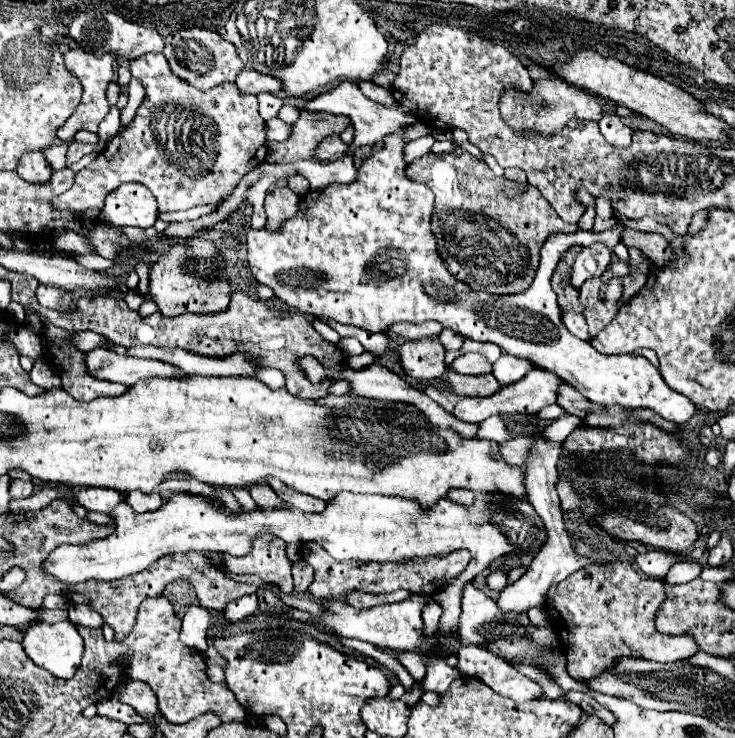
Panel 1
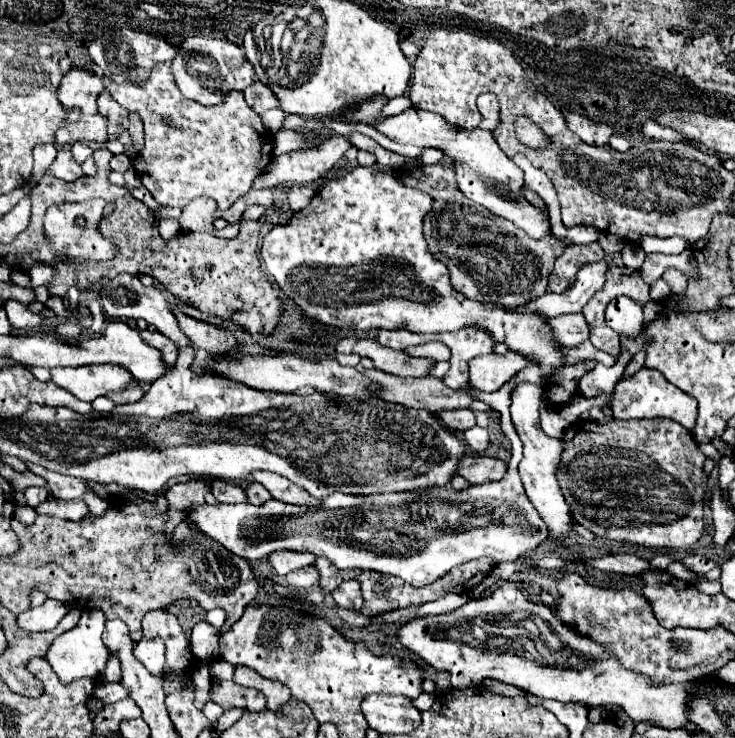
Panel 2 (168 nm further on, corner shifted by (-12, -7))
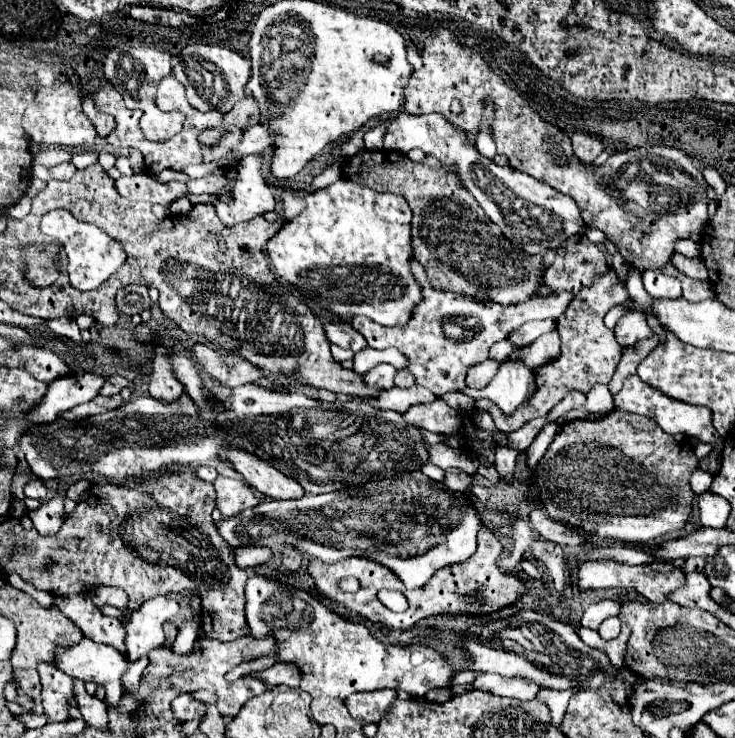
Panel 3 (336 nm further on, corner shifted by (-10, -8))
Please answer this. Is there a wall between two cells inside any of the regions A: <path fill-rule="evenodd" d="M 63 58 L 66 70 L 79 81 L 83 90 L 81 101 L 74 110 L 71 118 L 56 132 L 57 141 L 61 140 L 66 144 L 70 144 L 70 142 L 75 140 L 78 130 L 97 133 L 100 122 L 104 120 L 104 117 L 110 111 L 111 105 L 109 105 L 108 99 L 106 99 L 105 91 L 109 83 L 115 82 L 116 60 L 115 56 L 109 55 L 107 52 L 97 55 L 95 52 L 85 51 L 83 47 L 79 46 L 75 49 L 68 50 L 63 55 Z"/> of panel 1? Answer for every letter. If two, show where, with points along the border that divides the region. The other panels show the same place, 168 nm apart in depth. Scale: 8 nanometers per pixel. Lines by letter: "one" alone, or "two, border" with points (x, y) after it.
A: one

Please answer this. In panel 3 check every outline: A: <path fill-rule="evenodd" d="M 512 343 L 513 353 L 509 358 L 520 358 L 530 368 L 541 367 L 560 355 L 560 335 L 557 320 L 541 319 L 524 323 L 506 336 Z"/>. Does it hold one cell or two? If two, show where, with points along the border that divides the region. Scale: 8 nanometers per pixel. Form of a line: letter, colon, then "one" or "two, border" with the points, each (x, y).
A: two, border (556, 330), (546, 331), (527, 346), (514, 349)

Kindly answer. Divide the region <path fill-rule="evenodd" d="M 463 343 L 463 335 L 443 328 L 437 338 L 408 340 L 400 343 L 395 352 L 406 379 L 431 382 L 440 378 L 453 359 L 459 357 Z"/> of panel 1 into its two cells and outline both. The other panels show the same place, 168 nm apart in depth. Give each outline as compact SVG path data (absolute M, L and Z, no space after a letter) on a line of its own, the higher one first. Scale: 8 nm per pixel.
M443 328L443 331L440 332L437 339L440 341L442 347L444 347L444 364L449 368L449 364L452 364L453 359L456 359L456 357L459 357L459 354L462 353L461 347L464 343L463 335Z
M437 338L408 340L400 343L395 352L404 370L404 377L412 381L431 382L434 378L440 378L448 369L444 364L444 347Z

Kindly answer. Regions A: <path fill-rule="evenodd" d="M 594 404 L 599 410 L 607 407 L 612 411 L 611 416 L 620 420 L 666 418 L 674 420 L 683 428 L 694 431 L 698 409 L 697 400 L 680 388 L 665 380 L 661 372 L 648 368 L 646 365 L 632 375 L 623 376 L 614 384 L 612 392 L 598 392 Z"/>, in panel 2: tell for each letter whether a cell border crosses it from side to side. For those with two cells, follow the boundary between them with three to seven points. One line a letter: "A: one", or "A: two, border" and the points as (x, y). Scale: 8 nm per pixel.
A: one

